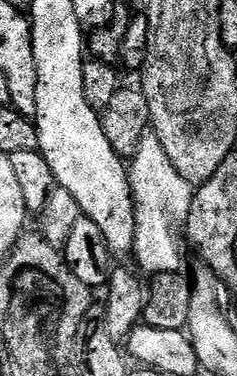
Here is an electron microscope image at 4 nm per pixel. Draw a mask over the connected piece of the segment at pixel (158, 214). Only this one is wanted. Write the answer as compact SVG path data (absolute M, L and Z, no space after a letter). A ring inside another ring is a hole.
M146 135L139 143L136 153L131 158L131 164L128 166L129 170L129 186L133 192L133 202L135 203L135 243L133 244L132 256L137 257L137 261L146 269L149 275L155 273L181 273L183 267L181 267L181 245L177 242L177 233L179 237L179 225L173 222L173 213L181 213L180 215L188 214L189 203L193 199L195 192L194 186L187 183L187 179L183 179L183 175L179 175L179 171L175 171L175 167L171 163L171 159L167 159L167 151L163 151L163 143L159 143L159 139L152 135Z

